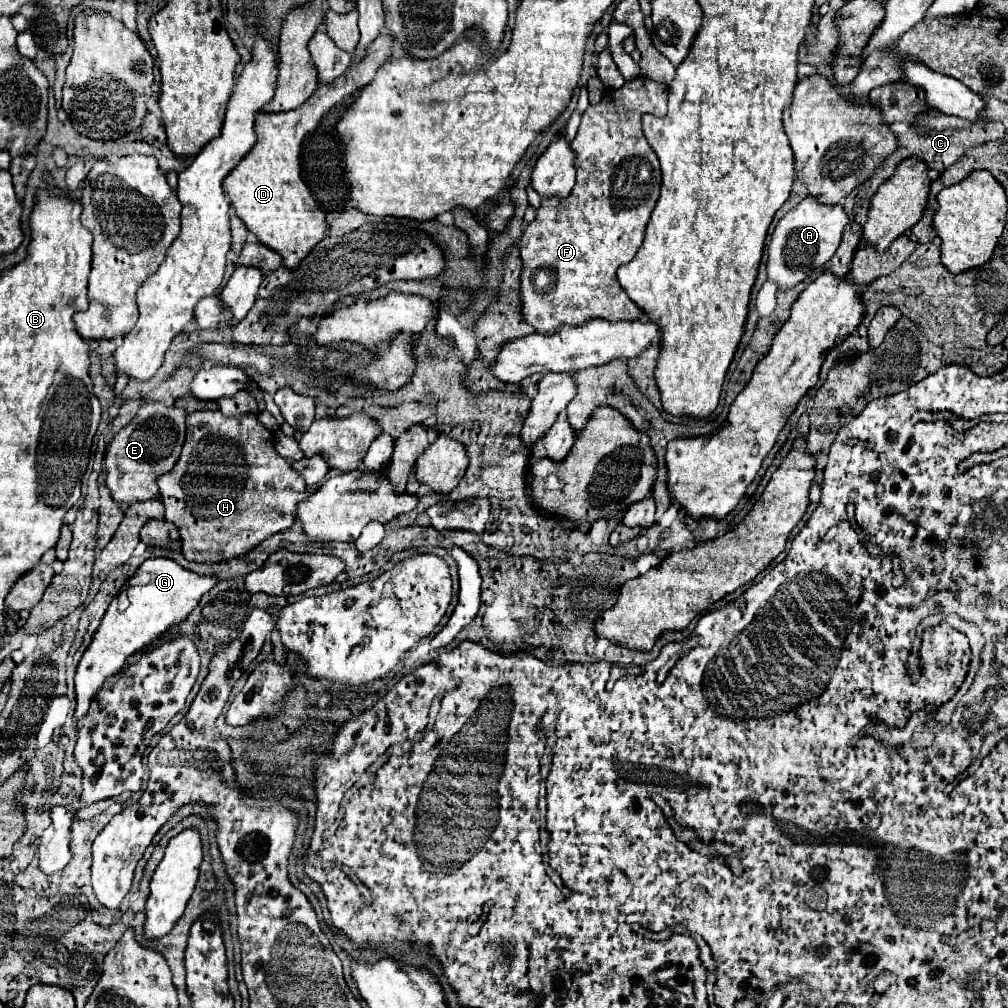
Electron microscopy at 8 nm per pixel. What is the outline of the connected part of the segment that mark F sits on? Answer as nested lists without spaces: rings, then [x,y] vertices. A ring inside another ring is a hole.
[[[638,76],[618,90],[606,90],[596,106],[588,106],[572,150],[576,154],[576,186],[572,194],[560,202],[558,198],[542,200],[534,222],[528,224],[520,240],[522,258],[522,314],[540,334],[556,334],[564,324],[582,326],[592,318],[604,320],[636,320],[642,310],[624,294],[616,280],[616,270],[628,264],[642,244],[646,224],[660,194],[660,164],[656,152],[644,138],[642,116],[666,114],[668,86]]]

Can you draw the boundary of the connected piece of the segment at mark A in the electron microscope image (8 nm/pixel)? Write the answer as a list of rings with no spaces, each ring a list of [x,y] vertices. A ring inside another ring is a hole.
[[[806,196],[796,208],[792,208],[776,226],[768,244],[768,278],[782,288],[796,286],[808,274],[822,268],[836,248],[840,246],[842,232],[848,224],[848,216],[840,204],[820,204],[814,196]]]

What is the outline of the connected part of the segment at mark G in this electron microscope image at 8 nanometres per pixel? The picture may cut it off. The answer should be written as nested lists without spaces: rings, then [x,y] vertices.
[[[168,558],[146,560],[122,586],[120,594],[108,606],[88,650],[84,652],[78,670],[76,670],[76,718],[82,718],[88,708],[92,696],[100,690],[106,678],[118,674],[134,652],[152,644],[162,632],[180,624],[190,610],[200,602],[202,594],[206,594],[218,580],[212,576],[198,576],[190,570],[184,570],[176,562]]]

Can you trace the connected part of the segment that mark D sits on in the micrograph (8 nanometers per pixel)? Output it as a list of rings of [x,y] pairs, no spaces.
[[[380,34],[368,48],[360,62],[352,62],[348,70],[330,84],[320,84],[316,92],[296,110],[278,112],[278,114],[258,114],[256,134],[258,142],[244,160],[232,170],[224,180],[224,192],[230,198],[236,216],[246,224],[246,228],[268,248],[282,256],[288,270],[296,270],[298,264],[312,252],[312,248],[326,238],[328,222],[326,214],[312,198],[308,186],[300,176],[300,146],[306,134],[310,134],[324,112],[340,104],[352,92],[364,88],[380,68],[380,62],[392,56],[392,36]]]

